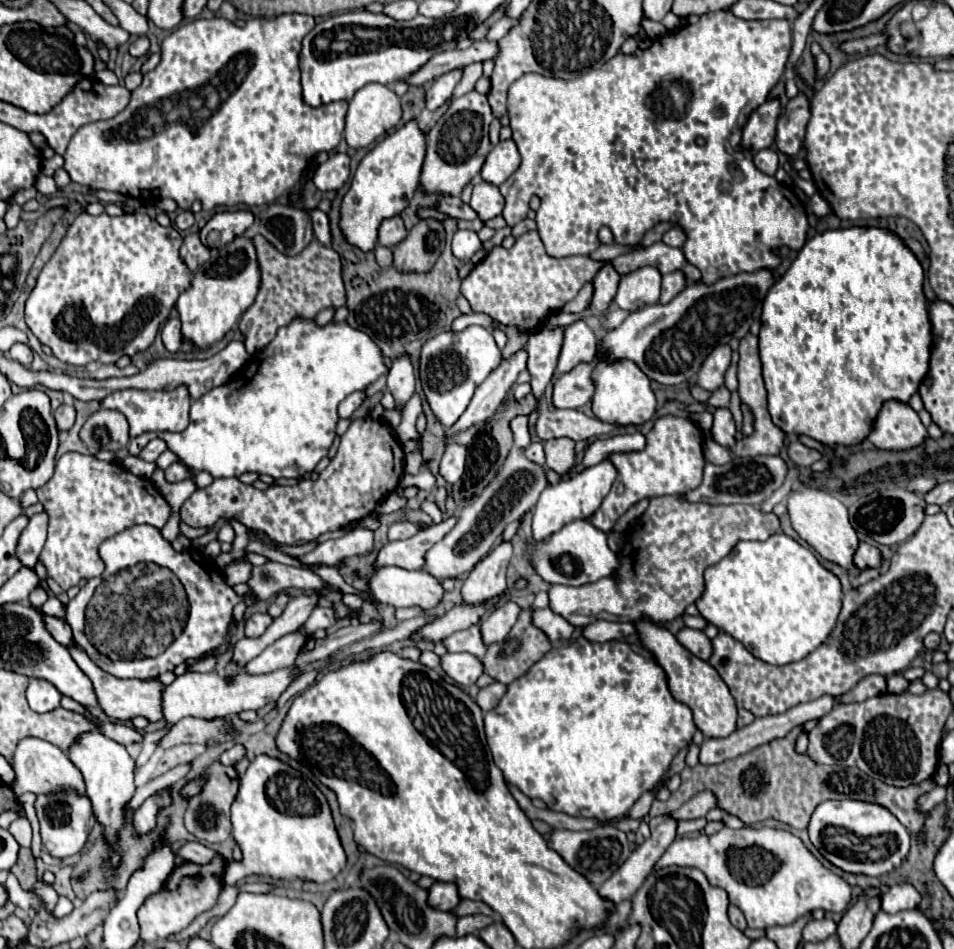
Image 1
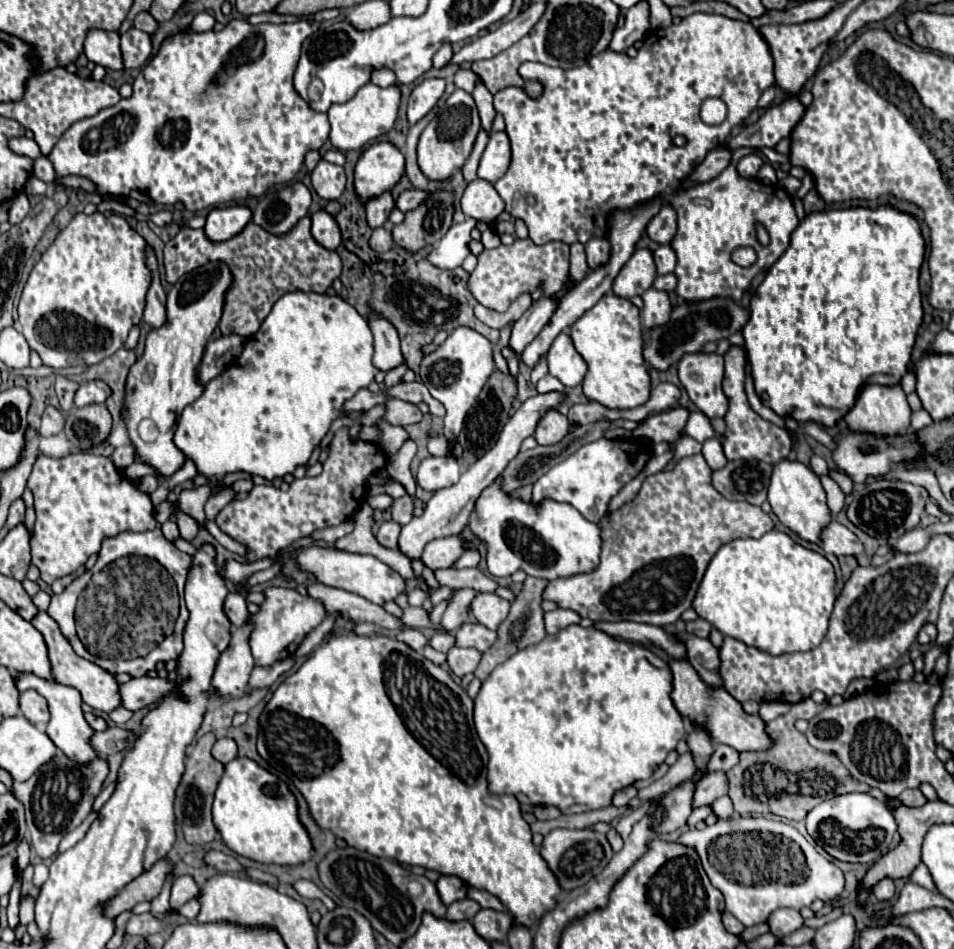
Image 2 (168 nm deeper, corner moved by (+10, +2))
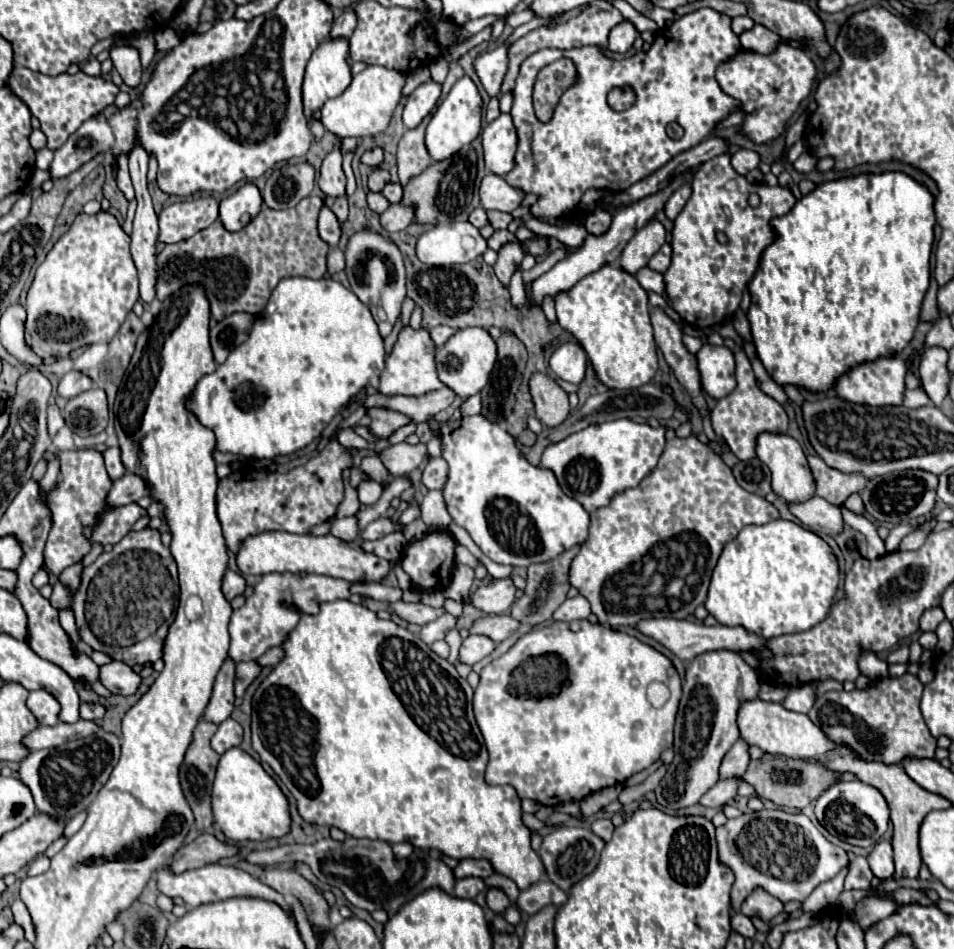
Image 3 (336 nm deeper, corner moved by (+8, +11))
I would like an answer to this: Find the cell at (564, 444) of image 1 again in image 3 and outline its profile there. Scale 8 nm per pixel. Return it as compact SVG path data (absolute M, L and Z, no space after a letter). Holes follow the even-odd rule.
M542 372L532 374L528 386L530 386L536 418L544 426L550 428L560 426L570 412L568 394L556 384L556 380L550 374L542 374Z

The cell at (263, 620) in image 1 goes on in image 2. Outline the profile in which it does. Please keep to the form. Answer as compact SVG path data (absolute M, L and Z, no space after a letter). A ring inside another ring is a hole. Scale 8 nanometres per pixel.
M228 593L226 601L224 601L224 613L226 613L226 617L230 619L230 623L232 623L234 627L242 627L242 625L248 621L248 617L250 617L250 613L248 613L248 609L246 609L246 599L244 599L244 595Z

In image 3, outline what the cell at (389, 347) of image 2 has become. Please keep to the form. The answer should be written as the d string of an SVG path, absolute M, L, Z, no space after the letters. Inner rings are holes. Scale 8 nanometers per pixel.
M364 228L350 236L344 256L346 256L344 272L350 282L350 290L370 308L374 320L378 322L380 334L386 338L392 332L394 322L400 316L402 300L406 298L406 270L402 252L390 238ZM382 316L386 318L382 320Z

